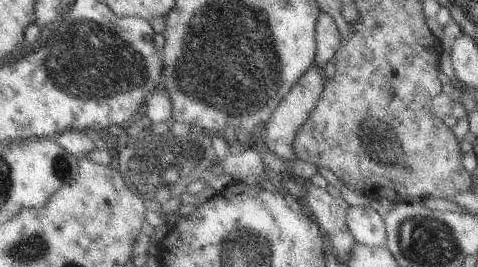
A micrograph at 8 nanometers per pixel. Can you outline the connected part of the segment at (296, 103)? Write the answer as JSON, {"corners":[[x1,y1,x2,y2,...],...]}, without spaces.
{"corners":[[313,63,307,72,298,80,297,84,285,95,285,98,279,103,279,106,273,111,269,122,261,129,261,145,268,147,273,154,285,159,296,158,292,151,291,143,299,127,307,120,309,113,317,104,322,90,324,89,325,73,317,64]]}

